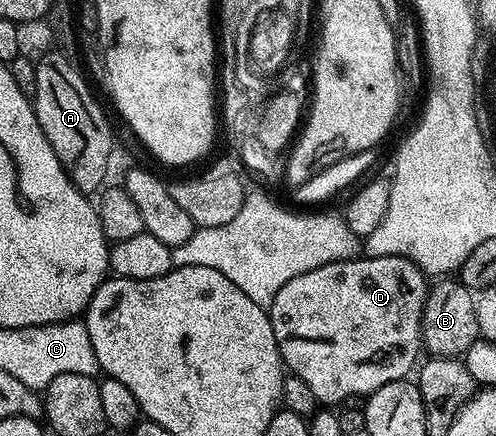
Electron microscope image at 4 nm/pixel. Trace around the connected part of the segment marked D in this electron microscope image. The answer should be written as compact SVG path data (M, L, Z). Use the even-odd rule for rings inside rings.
M369 256L331 262L291 278L267 309L282 365L307 384L321 406L341 406L351 394L368 396L387 382L406 379L422 351L421 314L427 291L426 273L402 256Z

